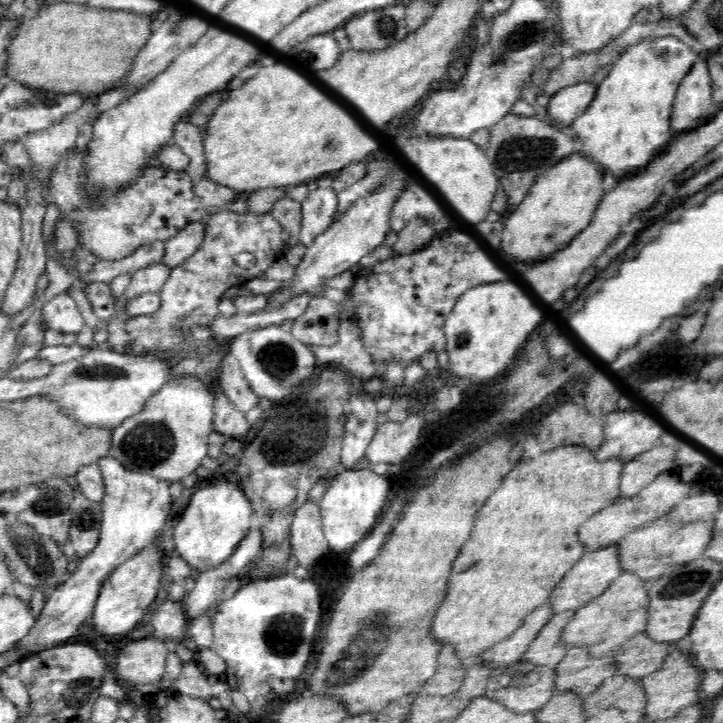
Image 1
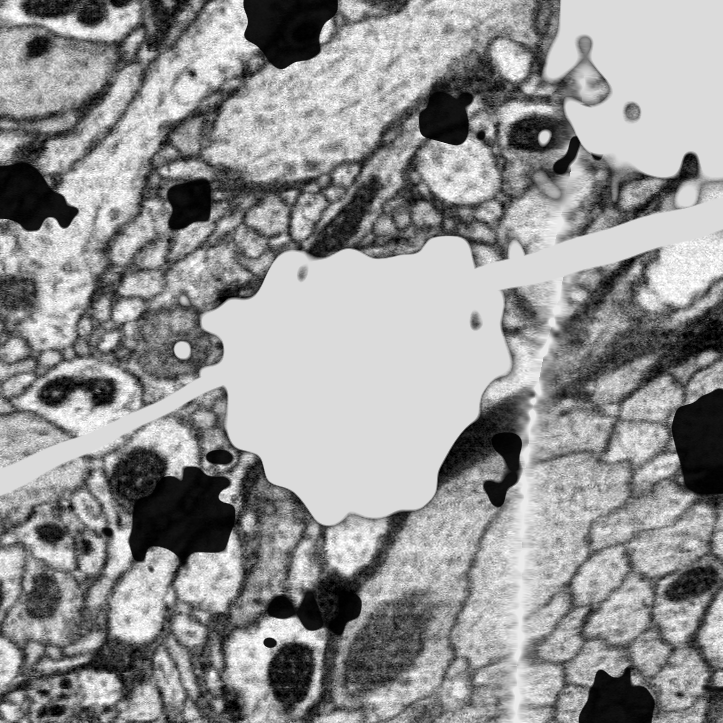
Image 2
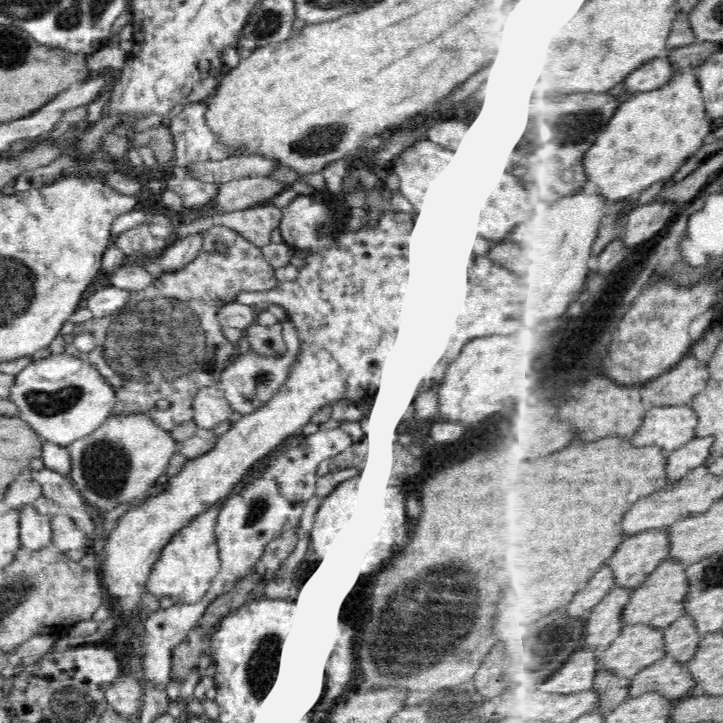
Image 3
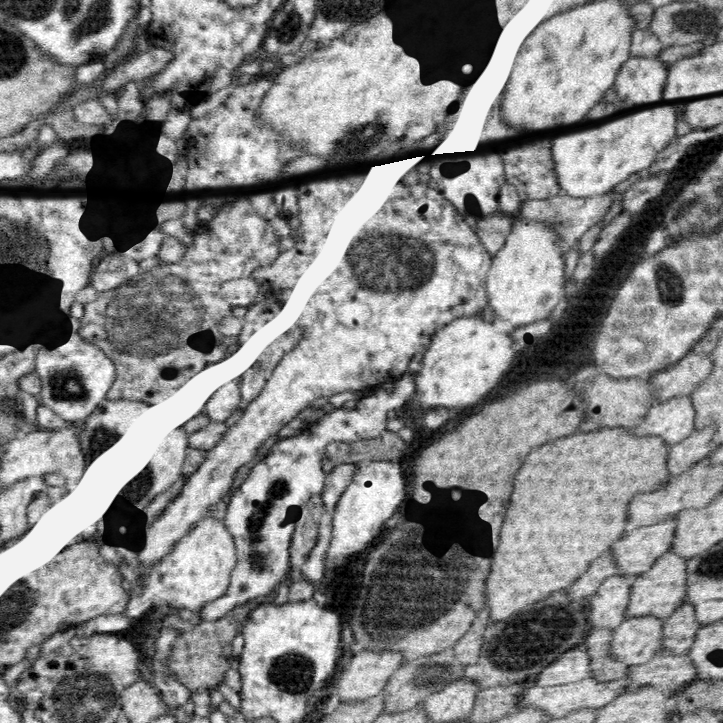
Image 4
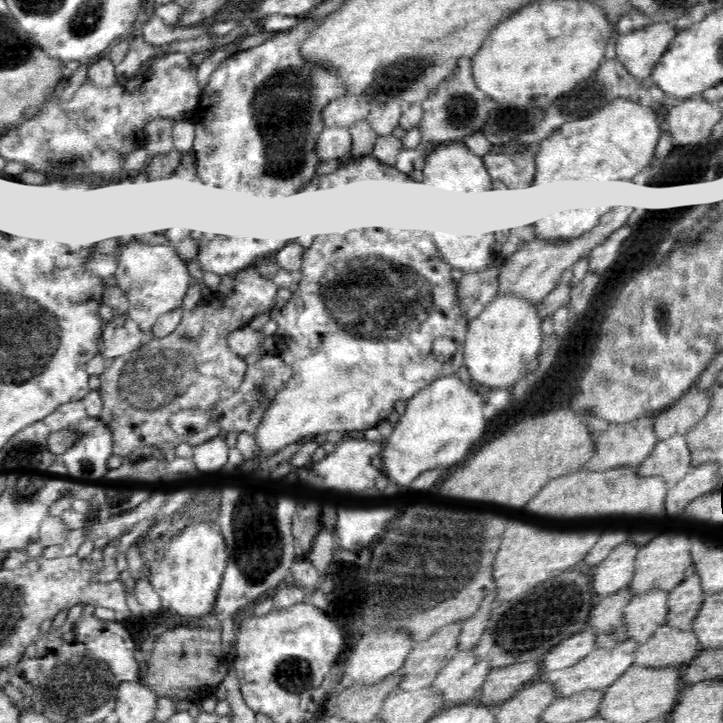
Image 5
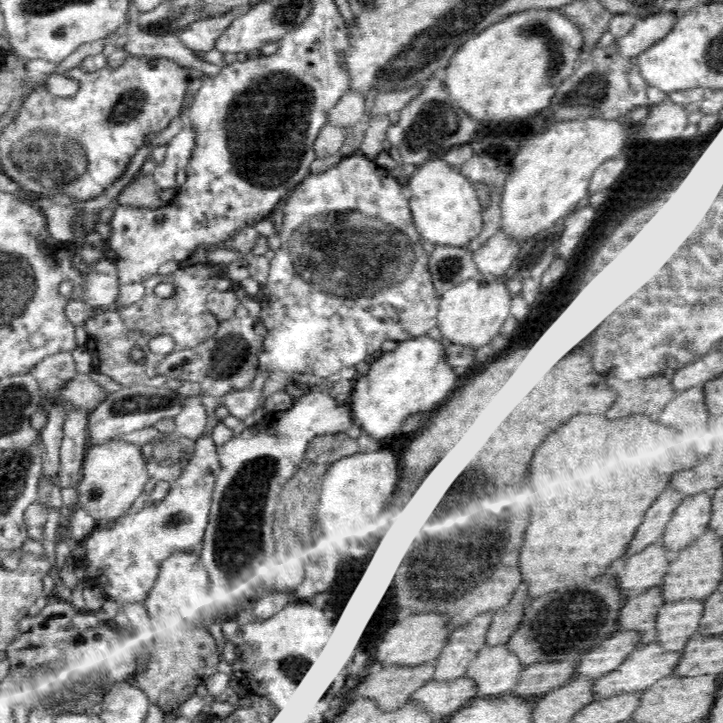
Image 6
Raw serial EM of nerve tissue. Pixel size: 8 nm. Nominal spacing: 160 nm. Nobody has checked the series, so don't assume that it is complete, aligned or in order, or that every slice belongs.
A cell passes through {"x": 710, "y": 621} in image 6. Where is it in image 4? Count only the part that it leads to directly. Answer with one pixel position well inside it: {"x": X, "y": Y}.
{"x": 680, "y": 629}

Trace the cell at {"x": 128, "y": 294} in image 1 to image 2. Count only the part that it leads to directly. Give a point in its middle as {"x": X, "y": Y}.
{"x": 144, "y": 285}

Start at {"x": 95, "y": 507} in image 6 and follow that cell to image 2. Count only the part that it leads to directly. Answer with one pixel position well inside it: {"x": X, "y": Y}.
{"x": 162, "y": 463}

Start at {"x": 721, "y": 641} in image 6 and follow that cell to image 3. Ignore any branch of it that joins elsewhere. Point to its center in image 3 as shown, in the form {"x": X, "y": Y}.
{"x": 670, "y": 678}

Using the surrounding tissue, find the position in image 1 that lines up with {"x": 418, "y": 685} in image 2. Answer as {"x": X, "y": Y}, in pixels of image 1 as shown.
{"x": 417, "y": 658}

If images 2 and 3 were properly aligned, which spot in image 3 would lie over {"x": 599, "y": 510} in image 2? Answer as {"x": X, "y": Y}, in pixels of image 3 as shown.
{"x": 619, "y": 507}

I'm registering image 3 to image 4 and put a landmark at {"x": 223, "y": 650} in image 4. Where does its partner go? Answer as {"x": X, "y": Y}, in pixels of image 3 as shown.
{"x": 204, "y": 655}

